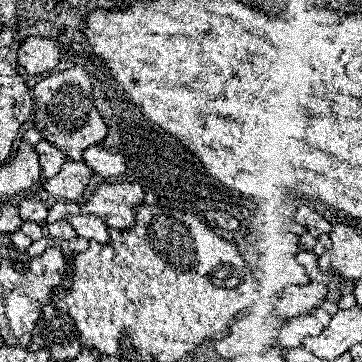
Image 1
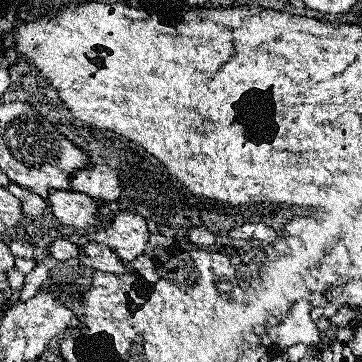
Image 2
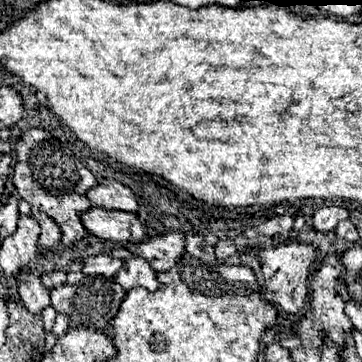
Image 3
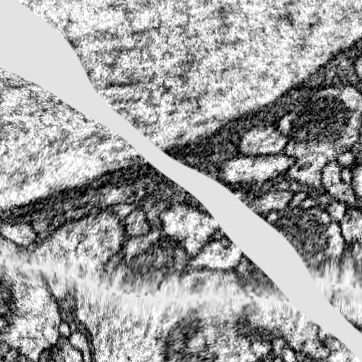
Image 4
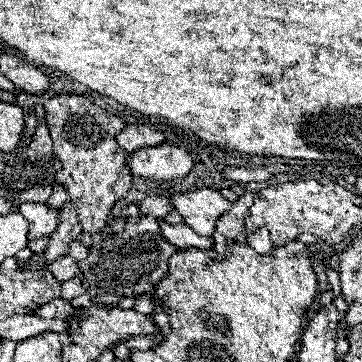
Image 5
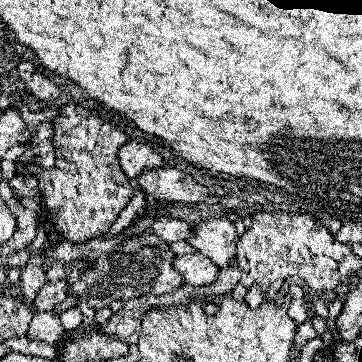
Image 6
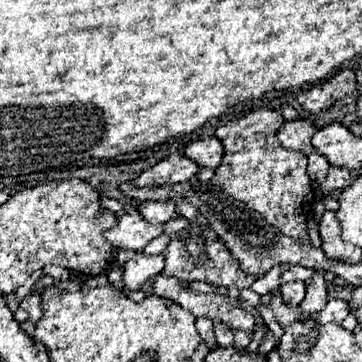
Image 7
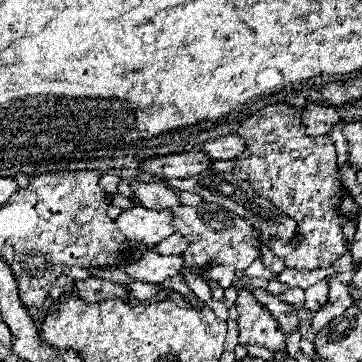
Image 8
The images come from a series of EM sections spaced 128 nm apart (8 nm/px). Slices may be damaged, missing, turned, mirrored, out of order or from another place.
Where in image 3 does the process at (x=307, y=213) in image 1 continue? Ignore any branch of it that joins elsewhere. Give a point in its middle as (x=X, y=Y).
(x=327, y=219)

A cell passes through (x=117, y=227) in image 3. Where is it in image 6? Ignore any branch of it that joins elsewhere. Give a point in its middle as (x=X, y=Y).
(x=171, y=186)

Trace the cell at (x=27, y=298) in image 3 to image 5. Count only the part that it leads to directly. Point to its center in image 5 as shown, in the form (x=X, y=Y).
(x=65, y=269)

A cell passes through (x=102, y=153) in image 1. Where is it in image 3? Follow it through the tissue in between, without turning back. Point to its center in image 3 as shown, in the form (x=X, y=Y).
(x=115, y=195)

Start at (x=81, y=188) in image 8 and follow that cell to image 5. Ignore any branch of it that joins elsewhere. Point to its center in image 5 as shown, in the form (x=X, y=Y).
(x=319, y=207)

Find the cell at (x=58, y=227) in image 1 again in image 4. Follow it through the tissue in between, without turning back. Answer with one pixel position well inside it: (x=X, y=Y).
(x=269, y=202)

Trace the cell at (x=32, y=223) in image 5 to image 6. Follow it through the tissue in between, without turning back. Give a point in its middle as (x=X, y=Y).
(x=27, y=221)

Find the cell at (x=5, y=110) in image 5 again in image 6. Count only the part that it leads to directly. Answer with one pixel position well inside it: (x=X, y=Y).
(x=8, y=132)

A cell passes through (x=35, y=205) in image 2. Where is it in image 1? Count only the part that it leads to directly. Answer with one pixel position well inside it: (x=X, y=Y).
(x=51, y=159)

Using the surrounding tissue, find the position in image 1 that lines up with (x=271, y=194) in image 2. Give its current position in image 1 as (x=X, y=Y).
(x=291, y=183)

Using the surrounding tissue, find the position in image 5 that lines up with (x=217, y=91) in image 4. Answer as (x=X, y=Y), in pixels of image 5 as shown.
(x=183, y=94)

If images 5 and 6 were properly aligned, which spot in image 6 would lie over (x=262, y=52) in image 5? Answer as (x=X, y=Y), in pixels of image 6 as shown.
(x=267, y=99)

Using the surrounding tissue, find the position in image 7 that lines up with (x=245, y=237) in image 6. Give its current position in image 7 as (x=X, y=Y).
(x=114, y=225)

